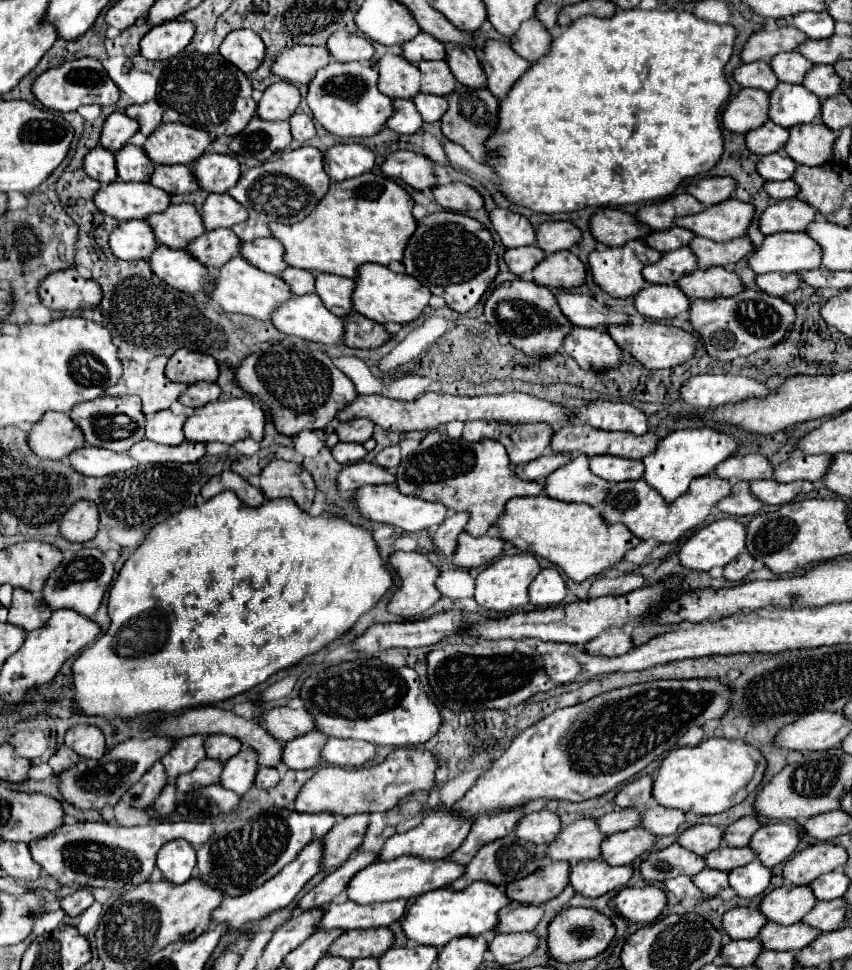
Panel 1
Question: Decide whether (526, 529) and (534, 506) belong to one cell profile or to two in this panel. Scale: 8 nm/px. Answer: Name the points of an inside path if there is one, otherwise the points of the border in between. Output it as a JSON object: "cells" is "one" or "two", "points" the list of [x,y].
{"cells":"one","points":[[524,513]]}

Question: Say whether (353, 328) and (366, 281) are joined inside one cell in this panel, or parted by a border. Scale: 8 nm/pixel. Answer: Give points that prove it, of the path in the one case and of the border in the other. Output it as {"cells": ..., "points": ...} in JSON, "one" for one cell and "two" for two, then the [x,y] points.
{"cells":"two","points":[[353,310],[355,312],[360,313],[360,315],[367,317],[370,321],[375,321],[376,323],[383,324]]}

